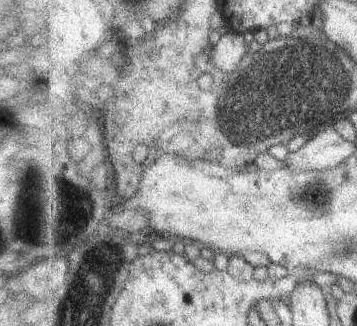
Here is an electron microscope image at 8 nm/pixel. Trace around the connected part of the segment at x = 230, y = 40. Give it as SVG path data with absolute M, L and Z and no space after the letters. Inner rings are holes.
M231 30L213 46L213 61L222 70L232 73L243 63L248 53L250 45L246 42L244 33Z

